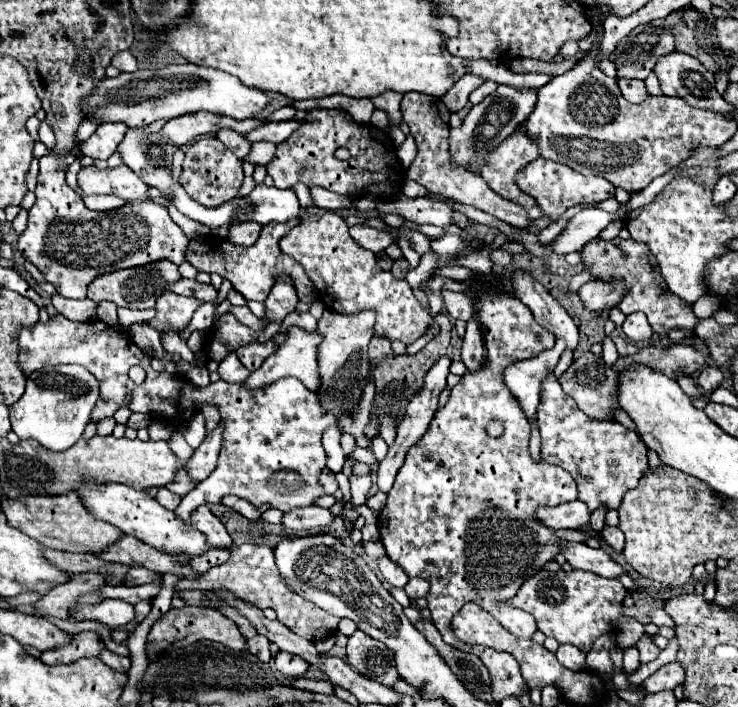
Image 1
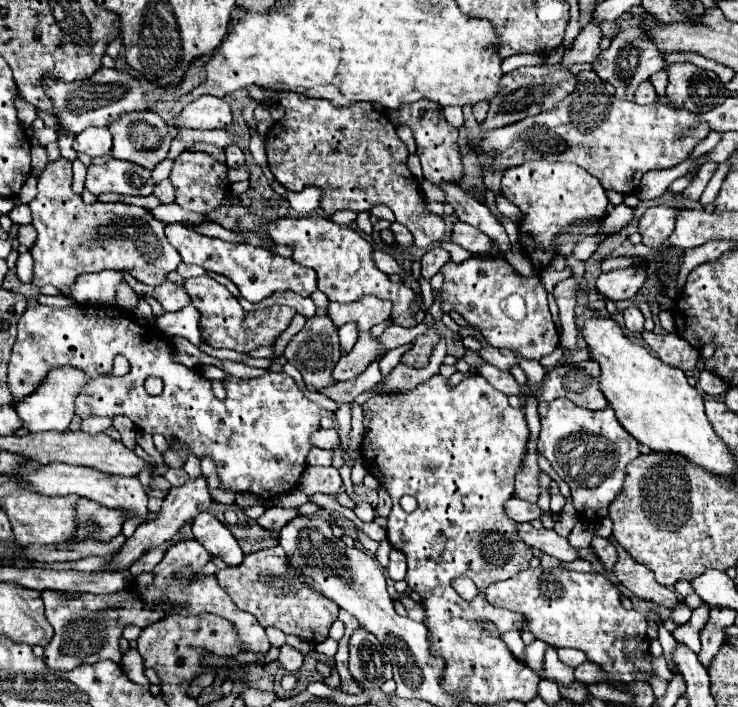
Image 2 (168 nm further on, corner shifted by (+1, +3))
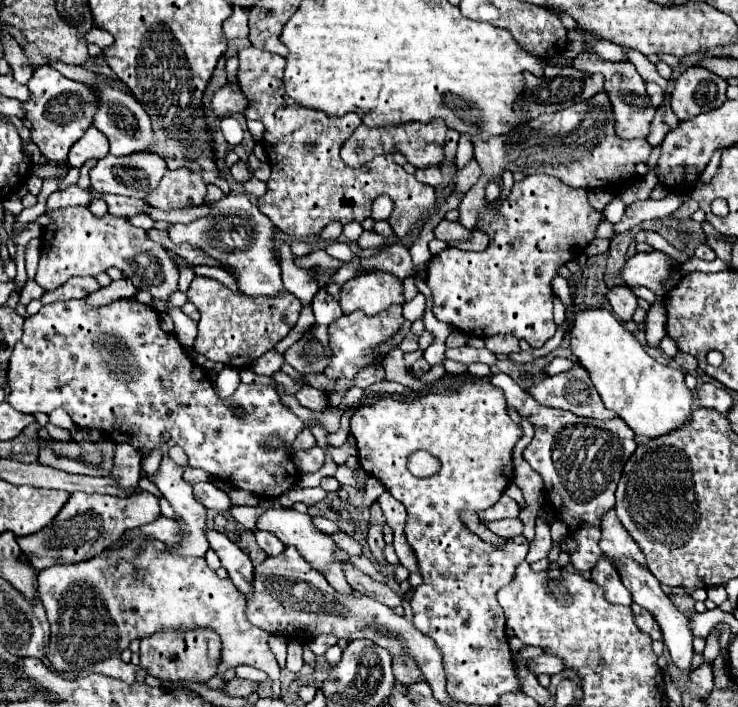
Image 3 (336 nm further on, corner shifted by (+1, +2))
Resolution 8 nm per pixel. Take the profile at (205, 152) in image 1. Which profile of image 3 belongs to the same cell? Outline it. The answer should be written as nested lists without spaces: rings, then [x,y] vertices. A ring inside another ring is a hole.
[[[182,166],[164,174],[160,186],[148,196],[148,204],[158,210],[200,206],[204,204],[206,188],[208,184],[202,180],[200,172]]]

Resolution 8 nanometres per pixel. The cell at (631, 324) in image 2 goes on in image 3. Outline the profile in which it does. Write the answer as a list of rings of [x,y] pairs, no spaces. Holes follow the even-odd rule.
[[[618,286],[614,290],[608,290],[608,300],[610,300],[610,304],[612,304],[612,308],[620,320],[624,320],[624,322],[632,320],[634,310],[638,306],[638,298],[632,294],[630,288]]]

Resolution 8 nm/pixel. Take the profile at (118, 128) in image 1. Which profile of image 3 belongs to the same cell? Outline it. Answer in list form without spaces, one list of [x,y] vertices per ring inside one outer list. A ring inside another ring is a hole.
[[[90,126],[86,130],[86,134],[70,148],[68,164],[74,168],[80,168],[86,160],[90,160],[90,158],[100,160],[106,154],[108,154],[108,140],[104,138],[104,134],[100,130]]]

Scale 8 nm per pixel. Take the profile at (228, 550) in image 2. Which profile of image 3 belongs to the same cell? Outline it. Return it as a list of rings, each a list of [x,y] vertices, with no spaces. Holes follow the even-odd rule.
[[[206,528],[206,538],[210,542],[210,548],[218,554],[222,560],[222,566],[226,568],[228,576],[236,584],[236,588],[242,594],[250,594],[252,590],[252,578],[254,578],[254,566],[248,554],[244,554],[226,534],[218,530]]]

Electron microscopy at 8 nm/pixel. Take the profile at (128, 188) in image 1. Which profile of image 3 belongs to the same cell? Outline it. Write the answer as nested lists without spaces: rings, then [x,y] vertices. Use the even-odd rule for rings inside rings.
[[[130,154],[130,156],[104,156],[98,160],[98,164],[90,172],[90,184],[98,192],[108,192],[108,194],[122,194],[122,196],[132,196],[132,198],[148,198],[148,194],[158,186],[166,172],[166,160],[158,154]]]

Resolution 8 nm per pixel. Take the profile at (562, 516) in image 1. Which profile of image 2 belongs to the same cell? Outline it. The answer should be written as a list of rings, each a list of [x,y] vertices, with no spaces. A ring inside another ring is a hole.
[[[510,497],[510,499],[504,503],[504,511],[506,511],[506,515],[508,515],[512,521],[516,521],[516,523],[520,523],[520,521],[530,523],[532,519],[540,519],[540,517],[542,517],[542,511],[540,511],[538,505],[532,505],[532,503],[522,501],[522,499],[518,499],[518,497]]]

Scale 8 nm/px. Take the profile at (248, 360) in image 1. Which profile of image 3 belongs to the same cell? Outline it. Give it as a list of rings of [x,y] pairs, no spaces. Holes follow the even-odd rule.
[[[204,276],[192,280],[188,300],[200,312],[194,350],[232,368],[250,368],[258,356],[272,350],[290,332],[302,310],[300,300],[288,292],[276,298],[248,298],[244,294],[232,294],[218,280]]]

